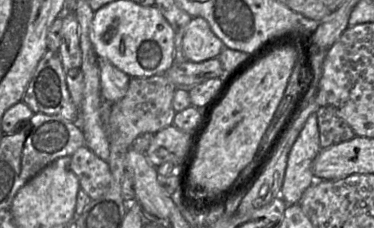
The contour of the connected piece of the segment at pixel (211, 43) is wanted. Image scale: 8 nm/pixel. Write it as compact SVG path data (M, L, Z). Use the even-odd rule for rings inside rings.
M193 17L186 26L182 39L186 60L194 63L217 58L222 51L222 41L212 32L202 17Z

